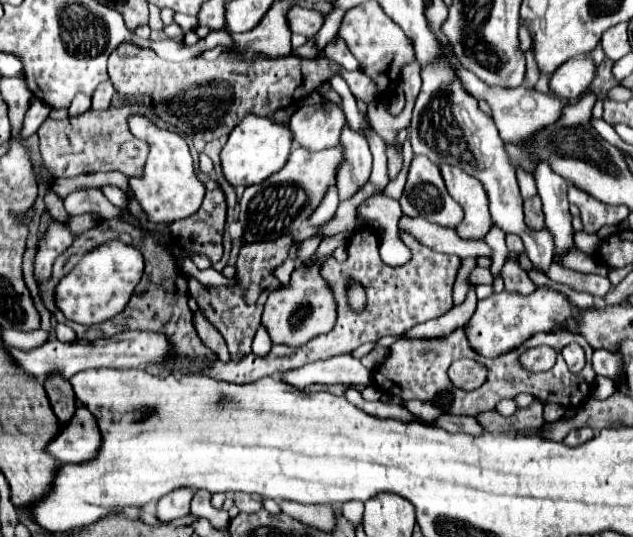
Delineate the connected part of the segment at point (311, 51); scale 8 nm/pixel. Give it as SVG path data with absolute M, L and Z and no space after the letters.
M314 36L310 37L304 45L296 49L295 54L307 59L316 58L319 54L319 49L316 46Z

